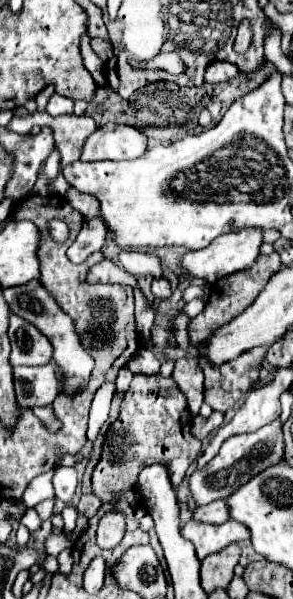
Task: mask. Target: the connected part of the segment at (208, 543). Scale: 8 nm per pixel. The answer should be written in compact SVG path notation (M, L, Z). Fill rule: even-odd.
M188 521L182 527L182 537L192 541L196 547L198 559L204 559L230 543L238 543L250 539L250 531L236 521L226 521L220 525L208 525L200 521Z

